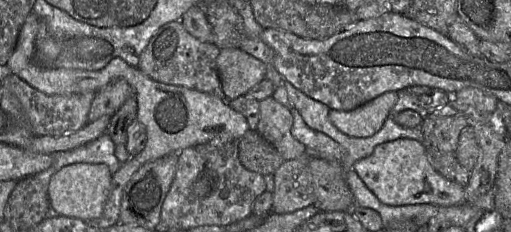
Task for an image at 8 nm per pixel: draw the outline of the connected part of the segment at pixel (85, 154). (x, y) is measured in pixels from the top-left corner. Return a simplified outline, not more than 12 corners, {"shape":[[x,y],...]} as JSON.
{"shape":[[108,133],[73,150],[58,151],[35,175],[44,184],[74,163],[104,163],[114,175],[122,163]]}

